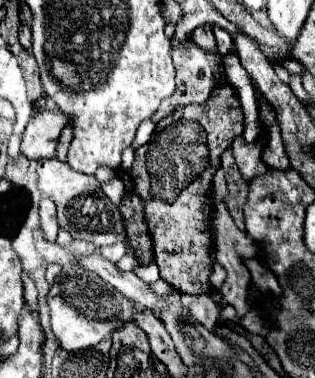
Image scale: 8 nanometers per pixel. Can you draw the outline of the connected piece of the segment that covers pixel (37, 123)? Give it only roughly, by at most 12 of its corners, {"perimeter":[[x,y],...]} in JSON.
{"perimeter":[[57,107],[35,113],[21,137],[29,161],[55,157],[69,125]]}

